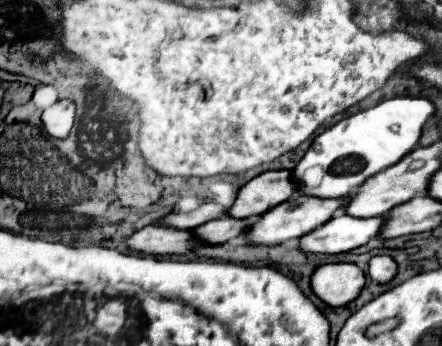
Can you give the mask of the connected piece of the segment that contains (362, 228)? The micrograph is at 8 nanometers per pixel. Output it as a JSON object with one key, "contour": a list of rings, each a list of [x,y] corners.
{"contour":[[[338,212],[322,224],[298,238],[298,248],[304,254],[340,254],[366,244],[370,238],[378,236],[382,218],[352,218]]]}

